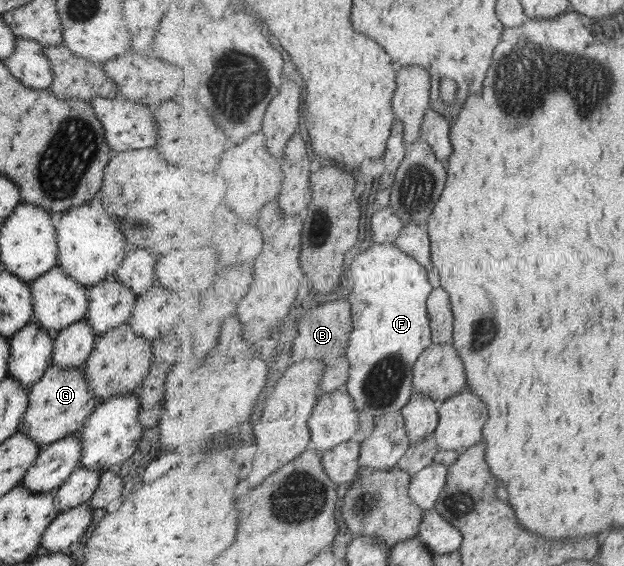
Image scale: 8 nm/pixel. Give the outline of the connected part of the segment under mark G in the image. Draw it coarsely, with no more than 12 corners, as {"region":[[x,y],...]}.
{"region":[[49,366],[17,431],[44,448],[96,403],[81,369]]}

